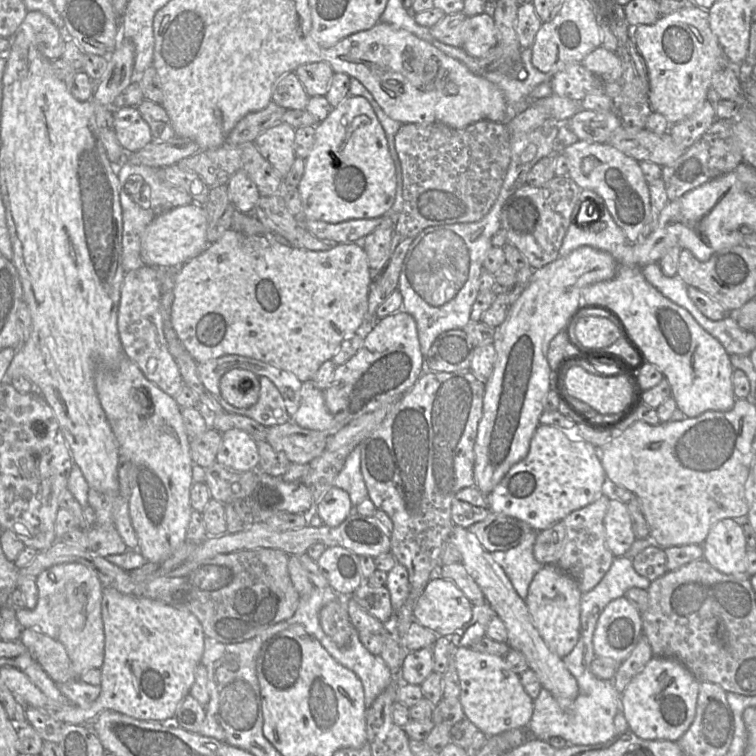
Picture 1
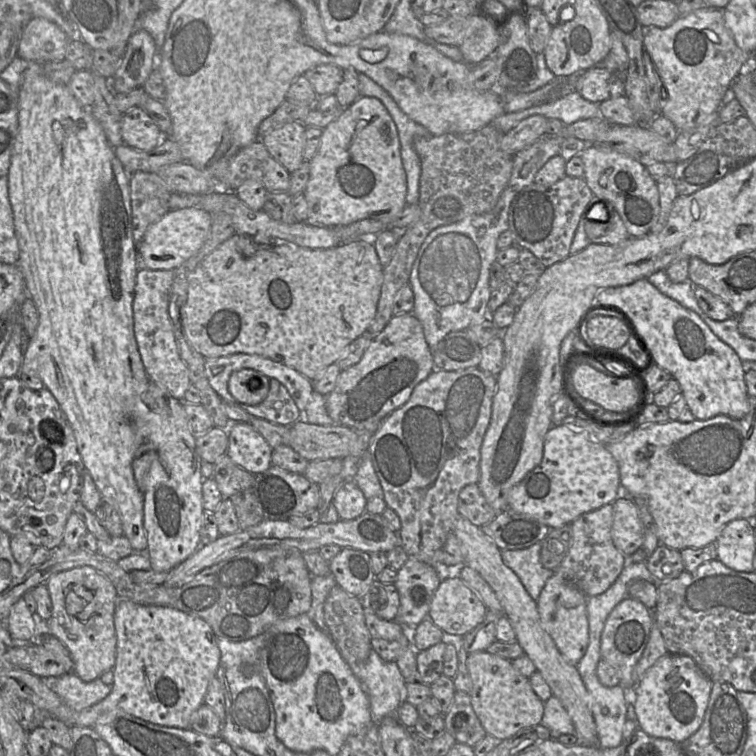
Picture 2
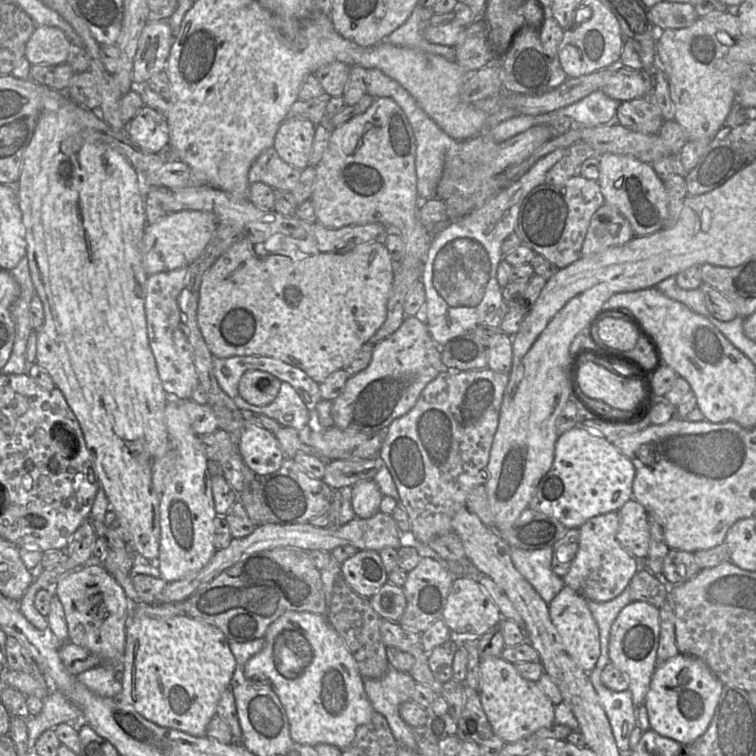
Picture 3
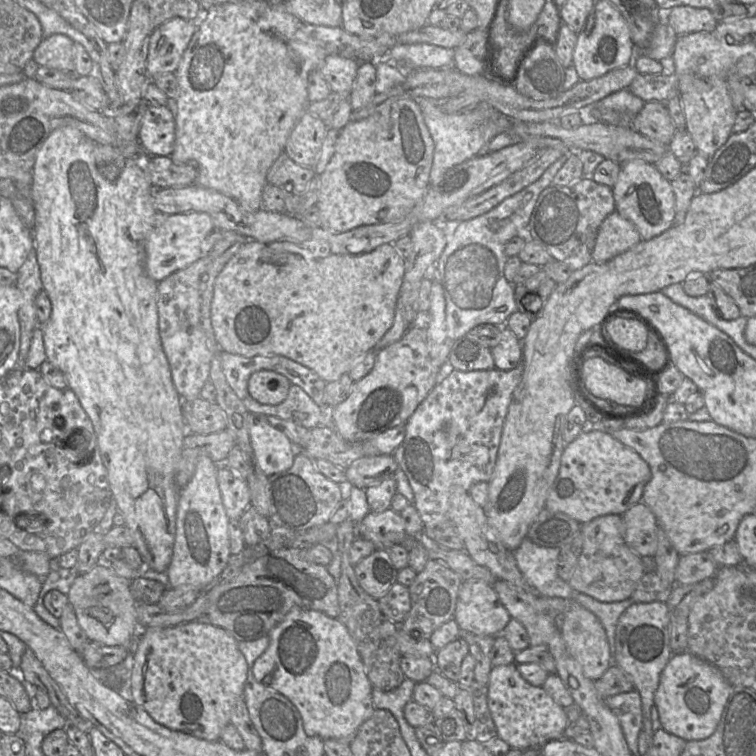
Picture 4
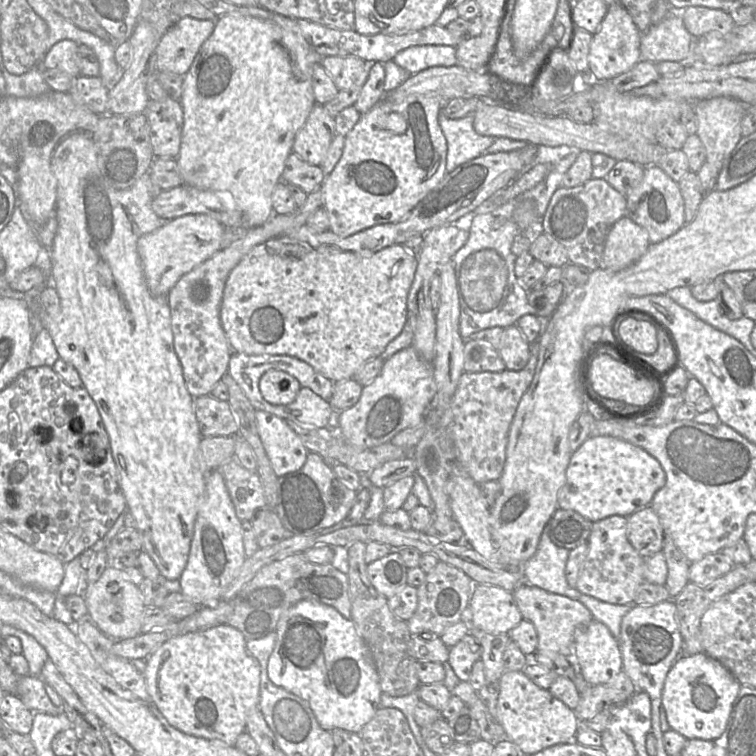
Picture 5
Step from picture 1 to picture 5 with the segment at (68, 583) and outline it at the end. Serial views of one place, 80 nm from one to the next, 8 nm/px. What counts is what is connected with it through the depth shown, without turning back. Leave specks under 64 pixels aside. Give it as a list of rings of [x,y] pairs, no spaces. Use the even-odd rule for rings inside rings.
[[[110,564],[97,581],[88,585],[83,597],[89,621],[106,636],[120,641],[141,633],[143,612],[146,606],[138,586],[130,580],[120,566]]]

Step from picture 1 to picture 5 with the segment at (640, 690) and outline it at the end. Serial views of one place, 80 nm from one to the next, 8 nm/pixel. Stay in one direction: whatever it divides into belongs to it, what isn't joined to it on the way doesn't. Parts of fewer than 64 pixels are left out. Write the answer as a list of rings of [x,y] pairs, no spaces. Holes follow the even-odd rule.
[[[680,655],[669,670],[662,690],[662,707],[670,730],[687,740],[719,738],[727,726],[740,687],[724,666],[707,655]]]

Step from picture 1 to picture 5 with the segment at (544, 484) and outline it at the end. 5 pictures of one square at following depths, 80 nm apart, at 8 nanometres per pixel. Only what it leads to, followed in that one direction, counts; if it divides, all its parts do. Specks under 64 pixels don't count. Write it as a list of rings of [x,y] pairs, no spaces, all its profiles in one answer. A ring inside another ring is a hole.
[[[591,436],[572,453],[566,483],[558,492],[558,508],[578,512],[593,523],[613,515],[628,517],[650,506],[654,495],[665,483],[662,465],[643,448],[612,436]]]

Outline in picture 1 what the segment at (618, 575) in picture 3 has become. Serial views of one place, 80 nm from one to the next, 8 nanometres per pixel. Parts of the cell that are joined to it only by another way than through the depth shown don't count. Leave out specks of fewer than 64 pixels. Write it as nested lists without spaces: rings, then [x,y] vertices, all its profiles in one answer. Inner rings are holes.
[[[602,494],[594,502],[571,512],[562,520],[566,536],[557,565],[577,582],[582,593],[592,590],[602,580],[615,559],[607,547],[604,526],[609,501],[609,497]]]

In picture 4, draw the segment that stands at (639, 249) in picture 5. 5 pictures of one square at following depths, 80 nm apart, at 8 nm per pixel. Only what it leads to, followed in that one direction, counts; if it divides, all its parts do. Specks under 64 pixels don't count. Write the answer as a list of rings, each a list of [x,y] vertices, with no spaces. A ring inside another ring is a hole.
[[[614,211],[604,219],[599,227],[592,251],[592,261],[607,262],[629,250],[641,240],[635,225]]]

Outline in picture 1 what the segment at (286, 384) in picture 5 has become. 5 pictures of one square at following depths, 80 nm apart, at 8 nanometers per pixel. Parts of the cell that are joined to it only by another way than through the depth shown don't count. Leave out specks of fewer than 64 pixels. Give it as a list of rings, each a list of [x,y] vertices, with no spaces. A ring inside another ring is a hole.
[[[243,368],[231,369],[220,379],[220,392],[229,404],[238,408],[250,407],[259,399],[259,376]]]

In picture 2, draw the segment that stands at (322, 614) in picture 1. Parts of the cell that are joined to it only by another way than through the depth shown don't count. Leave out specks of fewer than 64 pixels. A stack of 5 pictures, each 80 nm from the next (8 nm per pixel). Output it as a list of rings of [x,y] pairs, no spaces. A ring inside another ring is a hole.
[[[335,585],[324,603],[324,621],[348,665],[364,664],[373,650],[365,611],[356,596]]]

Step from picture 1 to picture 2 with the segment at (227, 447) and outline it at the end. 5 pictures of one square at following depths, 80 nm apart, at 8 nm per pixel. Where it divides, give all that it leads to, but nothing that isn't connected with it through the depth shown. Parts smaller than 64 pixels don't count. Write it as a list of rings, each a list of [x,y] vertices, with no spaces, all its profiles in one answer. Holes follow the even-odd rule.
[[[249,423],[233,424],[228,430],[226,456],[243,469],[260,474],[271,464],[273,448]]]

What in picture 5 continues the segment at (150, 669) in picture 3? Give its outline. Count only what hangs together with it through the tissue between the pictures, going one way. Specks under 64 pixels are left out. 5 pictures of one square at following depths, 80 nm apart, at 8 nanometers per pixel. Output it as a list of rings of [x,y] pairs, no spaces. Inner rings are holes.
[[[222,624],[173,637],[145,659],[142,672],[150,700],[173,727],[189,735],[235,745],[237,737],[246,732],[248,711],[258,707],[260,695],[260,664],[247,650],[246,641],[239,630]]]

